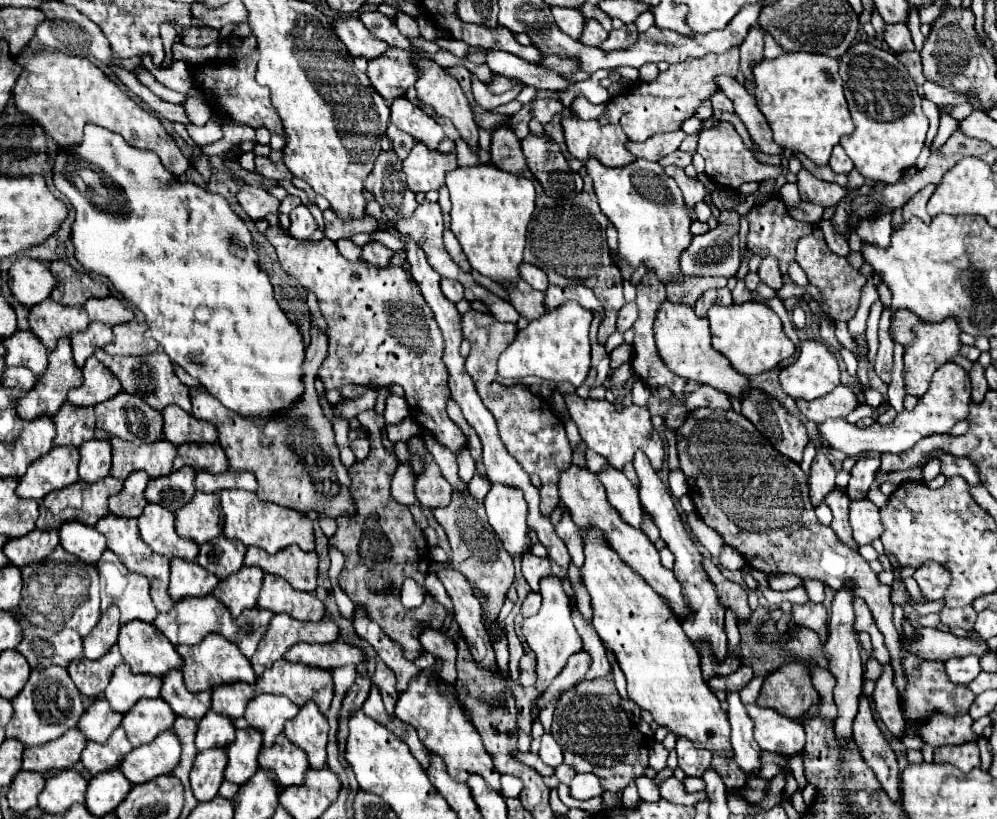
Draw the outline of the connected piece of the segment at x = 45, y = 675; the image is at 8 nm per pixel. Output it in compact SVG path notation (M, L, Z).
M56 665L42 671L34 669L22 693L12 699L12 707L14 707L14 715L6 725L6 737L18 739L26 747L44 745L52 739L58 739L66 731L74 729L78 717L84 713L84 701L82 695L78 695L74 681L70 679L66 669L60 669Z

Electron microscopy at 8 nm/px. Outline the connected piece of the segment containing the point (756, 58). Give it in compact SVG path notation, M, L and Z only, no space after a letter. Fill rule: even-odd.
M754 25L744 43L740 45L740 71L744 73L744 77L752 79L752 69L750 65L752 63L760 63L762 61L762 51L764 51L764 35L766 35L766 29L762 29L760 25Z

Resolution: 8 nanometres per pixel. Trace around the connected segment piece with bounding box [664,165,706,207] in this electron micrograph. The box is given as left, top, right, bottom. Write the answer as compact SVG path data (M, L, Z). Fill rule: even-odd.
M670 165L670 167L664 167L664 171L666 171L666 175L670 175L670 177L678 183L678 187L680 187L682 193L684 193L684 201L686 201L688 207L692 207L694 203L698 203L698 201L704 199L704 195L706 195L704 185L702 185L700 181L692 179L692 177L688 177L682 167Z

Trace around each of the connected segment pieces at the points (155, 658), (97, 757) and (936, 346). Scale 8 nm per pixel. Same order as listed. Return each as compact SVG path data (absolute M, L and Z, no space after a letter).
M138 619L122 625L118 647L132 673L164 677L168 671L184 665L184 659L178 655L168 637L164 637L164 633Z
M116 729L104 745L88 741L88 745L82 751L80 761L90 775L96 775L108 769L116 769L120 761L128 755L128 751L132 751L132 745L128 745L124 731Z
M948 317L948 321L942 321L942 323L922 323L922 325L914 327L914 333L918 335L916 343L906 347L906 351L904 351L904 383L906 383L908 395L922 397L930 387L932 373L940 365L952 361L952 357L956 357L960 353L960 347L962 347L960 327L956 325L956 321L952 321Z

